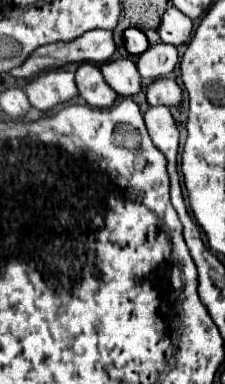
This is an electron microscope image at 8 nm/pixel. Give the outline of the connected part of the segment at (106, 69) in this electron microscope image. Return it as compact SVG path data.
M118 58L104 62L100 66L100 72L112 90L120 96L134 96L140 92L140 74L136 70L136 64L128 58Z

